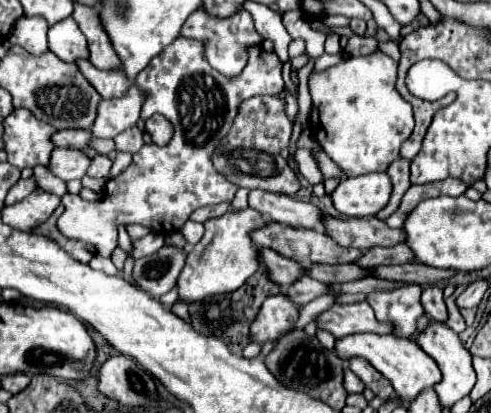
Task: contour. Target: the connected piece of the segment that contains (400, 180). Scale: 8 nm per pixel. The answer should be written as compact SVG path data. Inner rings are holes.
M397 158L389 168L387 168L387 174L393 182L393 194L391 194L391 200L389 204L377 214L381 220L385 220L387 216L393 214L395 208L399 208L399 202L403 198L403 194L409 190L411 182L409 182L409 166L411 166L411 160L403 160L403 158Z

